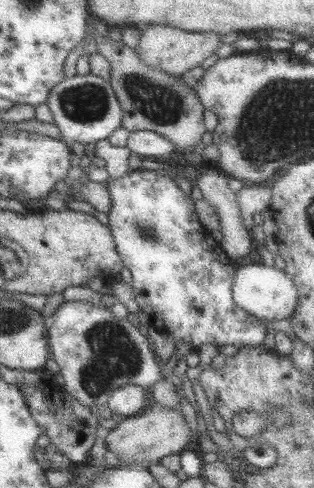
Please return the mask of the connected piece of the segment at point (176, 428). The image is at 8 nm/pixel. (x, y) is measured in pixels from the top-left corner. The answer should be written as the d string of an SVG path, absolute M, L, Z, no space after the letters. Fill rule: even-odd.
M159 403L151 404L140 415L127 417L105 435L109 450L119 456L122 464L142 464L148 468L153 464L162 463L162 459L166 456L183 453L192 441L198 440L198 433L192 432L181 411L168 409Z

